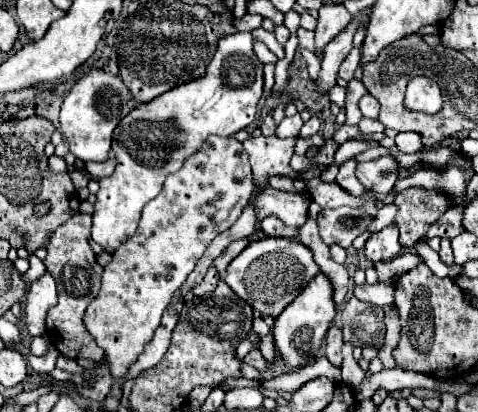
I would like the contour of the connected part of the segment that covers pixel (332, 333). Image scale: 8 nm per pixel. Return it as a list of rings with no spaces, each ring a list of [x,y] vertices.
[[[330,326],[326,334],[326,358],[336,366],[342,364],[342,344],[342,330],[338,326]]]

